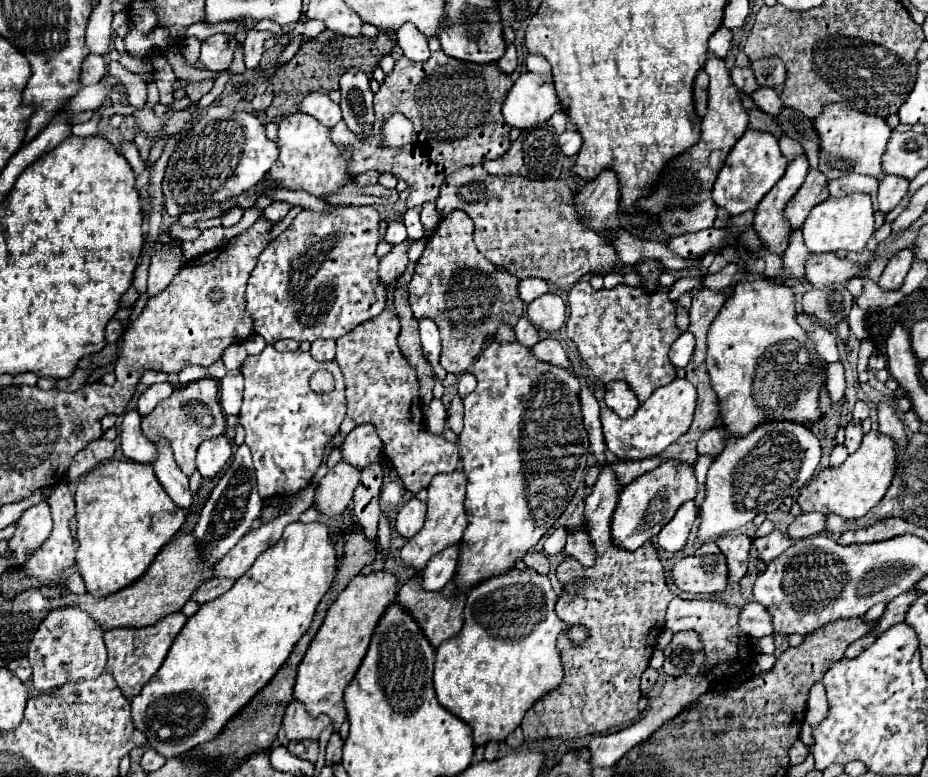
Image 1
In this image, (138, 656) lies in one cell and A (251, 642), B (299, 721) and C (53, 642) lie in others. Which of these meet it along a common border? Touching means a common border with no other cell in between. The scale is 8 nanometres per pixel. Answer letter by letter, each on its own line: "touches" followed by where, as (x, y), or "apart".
A: touches (163, 661)
B: apart
C: touches (106, 650)

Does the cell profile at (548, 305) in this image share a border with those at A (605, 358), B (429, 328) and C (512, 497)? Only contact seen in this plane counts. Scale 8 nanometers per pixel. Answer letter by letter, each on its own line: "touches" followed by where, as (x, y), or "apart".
A: touches (567, 311)
B: apart
C: apart

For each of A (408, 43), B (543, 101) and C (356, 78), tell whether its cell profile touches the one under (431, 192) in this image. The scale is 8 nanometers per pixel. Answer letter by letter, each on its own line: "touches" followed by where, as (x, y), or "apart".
A: touches (417, 61)
B: touches (502, 106)
C: touches (372, 126)

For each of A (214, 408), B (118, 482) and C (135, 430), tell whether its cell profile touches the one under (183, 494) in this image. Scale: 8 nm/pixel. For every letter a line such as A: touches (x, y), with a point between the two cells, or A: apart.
A: touches (173, 455)
B: touches (164, 488)
C: touches (156, 451)

